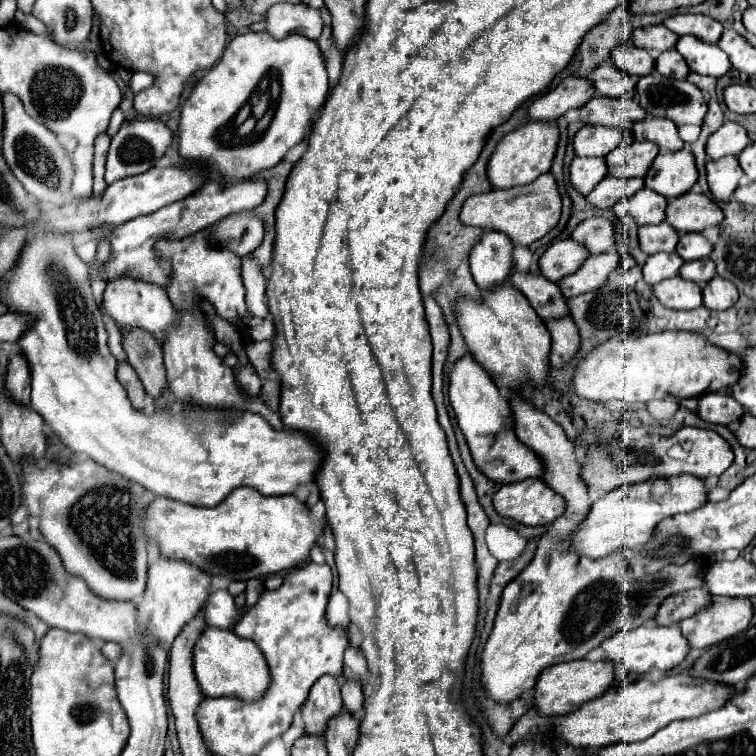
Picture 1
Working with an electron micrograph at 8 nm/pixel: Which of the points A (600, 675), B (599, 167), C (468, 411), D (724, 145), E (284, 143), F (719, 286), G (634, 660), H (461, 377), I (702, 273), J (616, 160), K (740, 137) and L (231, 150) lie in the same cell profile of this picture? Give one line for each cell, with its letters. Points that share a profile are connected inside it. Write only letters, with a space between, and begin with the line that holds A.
A
B
C H
D K
E L
F
G
I
J

